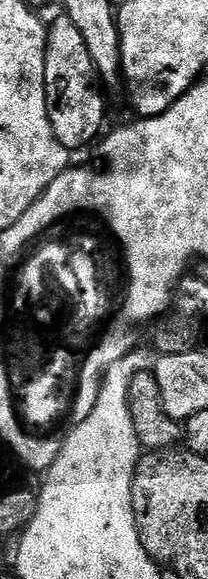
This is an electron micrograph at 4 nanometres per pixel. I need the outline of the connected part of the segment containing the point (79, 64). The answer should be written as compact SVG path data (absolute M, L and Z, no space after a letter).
M59 16L48 26L46 48L46 104L54 136L70 152L83 146L91 147L101 137L104 126L104 94L102 83L96 72L94 60L86 49L86 40L74 20Z

